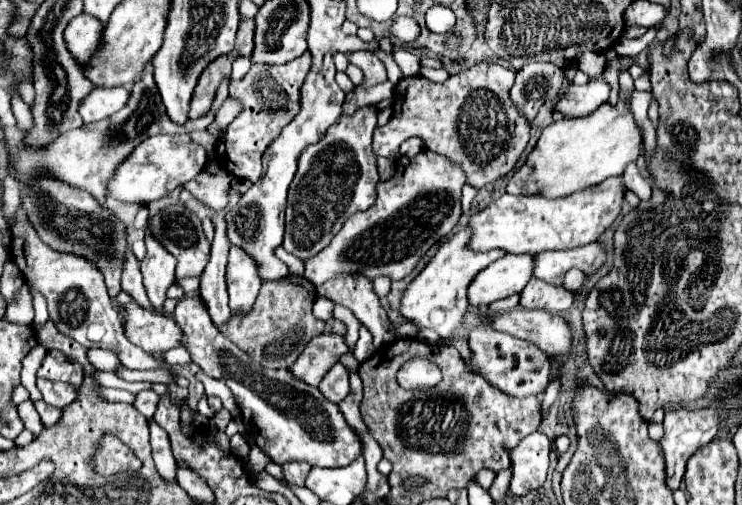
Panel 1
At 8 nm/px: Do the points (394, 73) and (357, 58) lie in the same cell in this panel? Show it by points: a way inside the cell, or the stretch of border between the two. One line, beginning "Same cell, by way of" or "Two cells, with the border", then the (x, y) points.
Two cells, with the border (371, 52), (373, 53), (373, 55), (379, 57), (379, 59), (387, 68), (387, 79)

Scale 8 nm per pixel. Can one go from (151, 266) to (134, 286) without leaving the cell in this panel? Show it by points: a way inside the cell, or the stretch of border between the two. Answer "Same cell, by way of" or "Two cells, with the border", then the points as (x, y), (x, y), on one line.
Two cells, with the border (140, 261), (139, 264), (140, 271), (143, 277), (143, 284), (145, 290), (147, 291), (148, 299), (150, 299), (150, 303), (155, 308), (156, 311)

